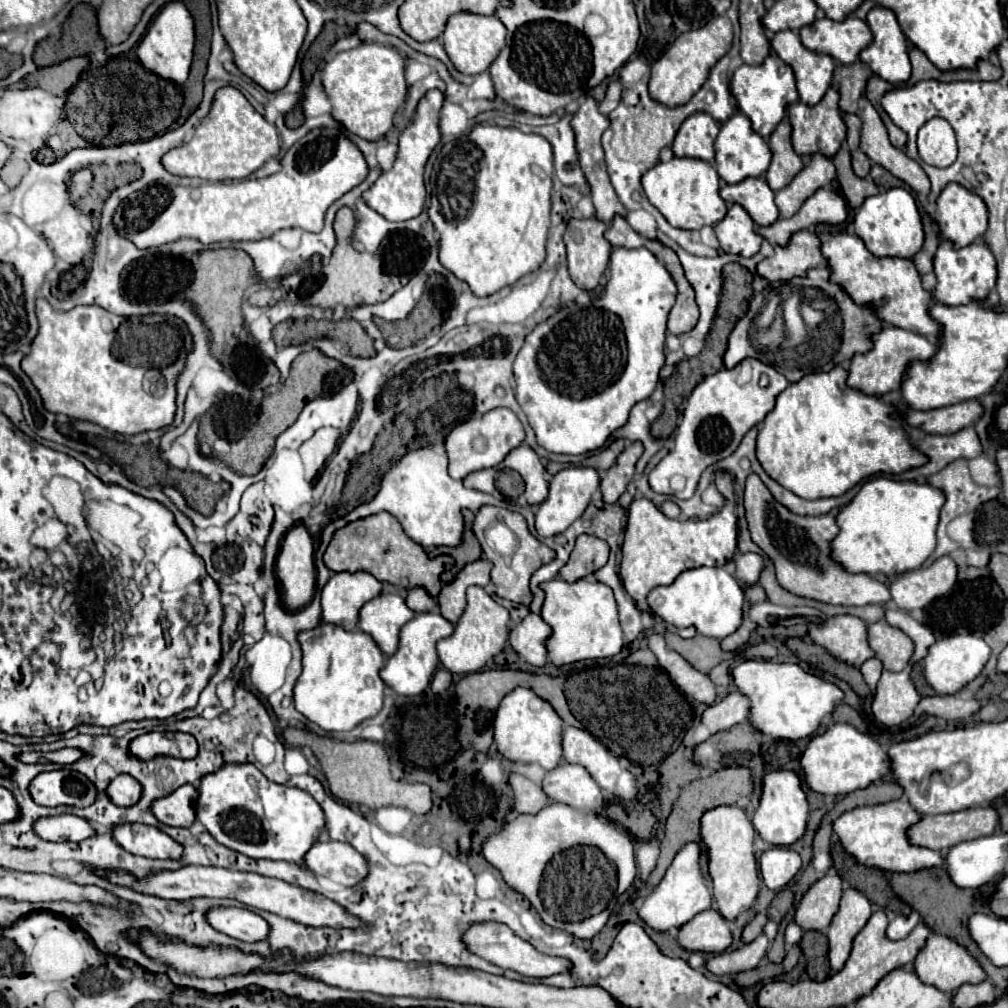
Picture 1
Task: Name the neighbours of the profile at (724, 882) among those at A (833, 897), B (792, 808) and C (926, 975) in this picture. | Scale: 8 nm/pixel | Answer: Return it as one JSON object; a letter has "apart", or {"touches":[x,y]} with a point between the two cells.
{"A":"apart","B":{"touches":[753,827]},"C":"apart"}

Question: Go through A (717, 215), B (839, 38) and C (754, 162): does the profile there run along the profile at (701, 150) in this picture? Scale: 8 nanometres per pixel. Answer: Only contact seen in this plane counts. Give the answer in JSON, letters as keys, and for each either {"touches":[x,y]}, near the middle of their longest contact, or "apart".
{"A":{"touches":[693,158]},"B":"apart","C":{"touches":[714,142]}}

